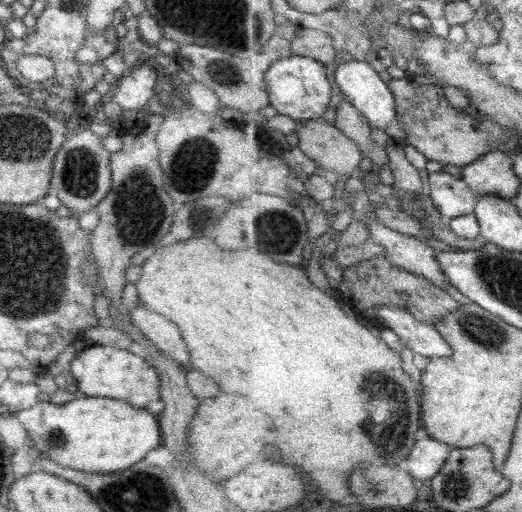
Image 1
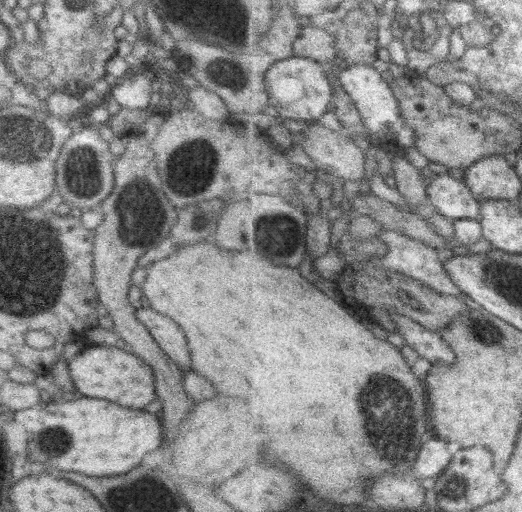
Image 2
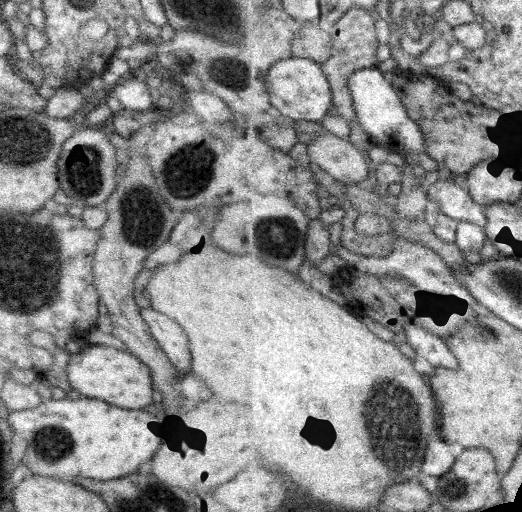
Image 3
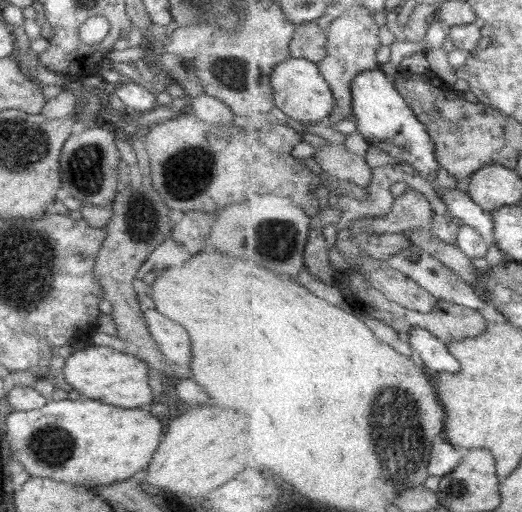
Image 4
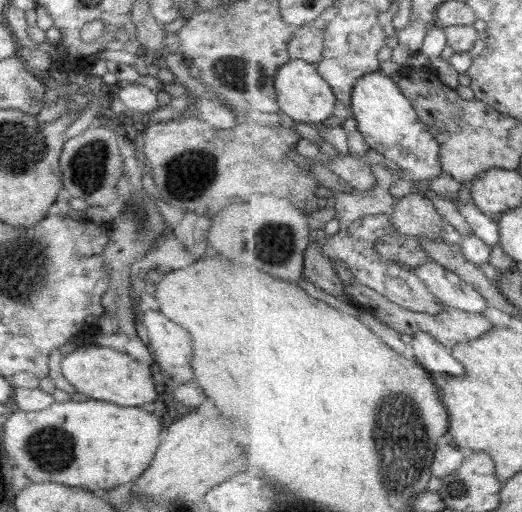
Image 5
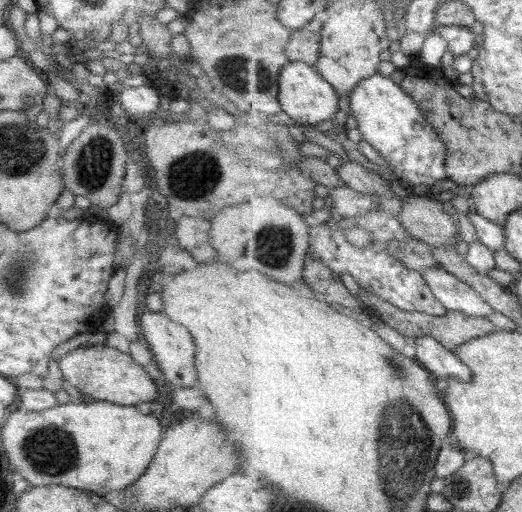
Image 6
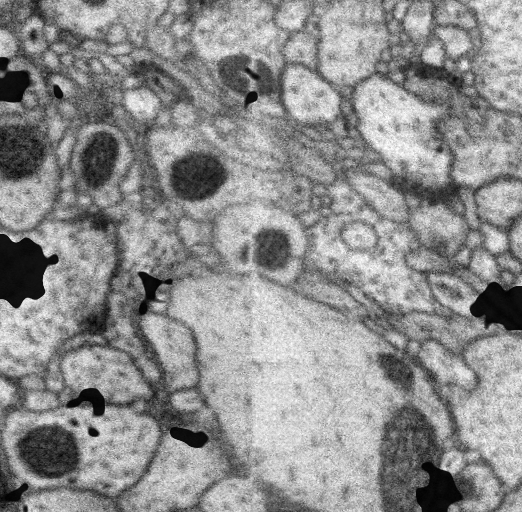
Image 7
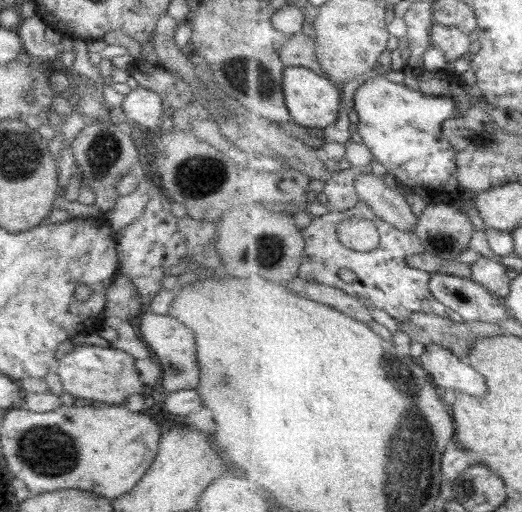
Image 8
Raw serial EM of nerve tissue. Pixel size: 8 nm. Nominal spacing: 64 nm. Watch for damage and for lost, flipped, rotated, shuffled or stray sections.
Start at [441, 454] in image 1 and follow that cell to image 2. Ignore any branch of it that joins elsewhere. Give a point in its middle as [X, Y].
[436, 456]

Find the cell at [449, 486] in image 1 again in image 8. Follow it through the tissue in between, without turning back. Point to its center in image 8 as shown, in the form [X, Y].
[480, 488]

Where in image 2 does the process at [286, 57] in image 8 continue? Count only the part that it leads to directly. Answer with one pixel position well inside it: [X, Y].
[315, 43]

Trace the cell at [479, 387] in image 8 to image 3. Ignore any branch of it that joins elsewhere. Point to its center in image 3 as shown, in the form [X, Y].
[426, 343]

